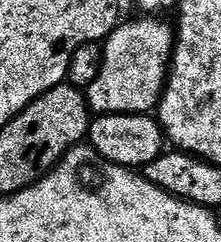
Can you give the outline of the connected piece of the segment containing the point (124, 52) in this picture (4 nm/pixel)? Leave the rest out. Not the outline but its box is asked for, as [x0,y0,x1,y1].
[86,25,158,115]

